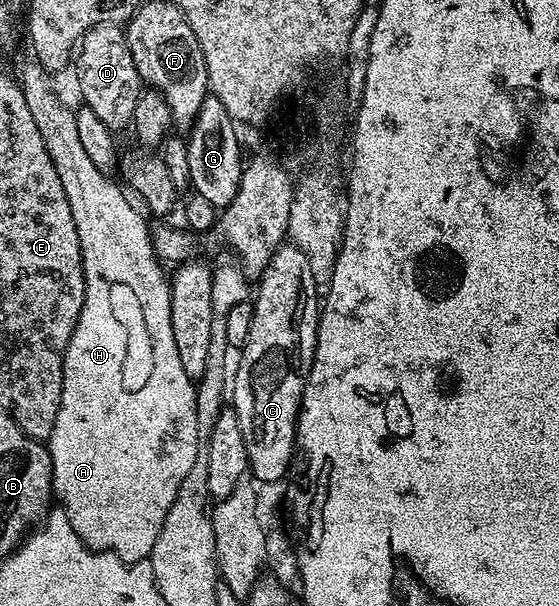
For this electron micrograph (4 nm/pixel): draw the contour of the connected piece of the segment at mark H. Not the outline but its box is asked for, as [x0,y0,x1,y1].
[19,64,199,562]

